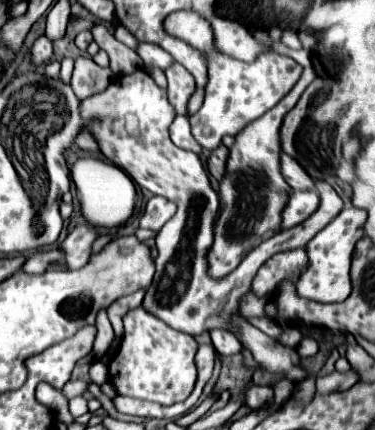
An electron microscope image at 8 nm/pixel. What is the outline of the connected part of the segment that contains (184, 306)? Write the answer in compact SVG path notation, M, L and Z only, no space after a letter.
M139 68L133 74L115 78L107 90L85 98L81 102L81 114L93 122L89 130L97 138L105 158L123 168L139 186L177 204L175 216L171 222L167 222L167 226L163 226L163 230L159 230L155 238L159 250L159 256L155 258L157 272L145 294L143 308L149 314L161 318L173 330L185 332L189 336L223 328L223 314L235 314L235 318L239 318L241 298L253 292L251 278L255 278L255 270L259 270L259 266L263 266L271 254L305 246L343 210L343 200L333 190L333 186L329 182L315 182L321 204L311 218L299 226L277 232L273 238L265 240L261 246L249 252L239 268L233 270L227 278L213 280L207 274L205 254L213 240L213 222L219 200L209 184L199 156L195 152L177 148L169 138L169 126L175 118L175 110L167 100L167 92L153 82L147 70Z

